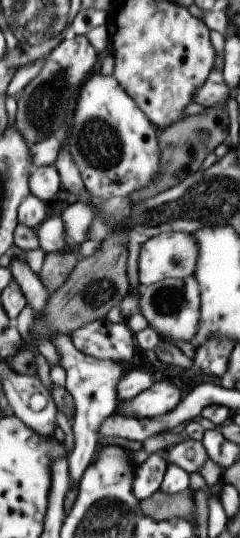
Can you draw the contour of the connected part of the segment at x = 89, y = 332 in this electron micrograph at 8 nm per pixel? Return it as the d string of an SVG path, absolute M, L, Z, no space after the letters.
M103 317L98 321L86 324L70 336L74 346L80 352L101 360L126 362L130 366L136 345L133 333L125 322L112 324Z

